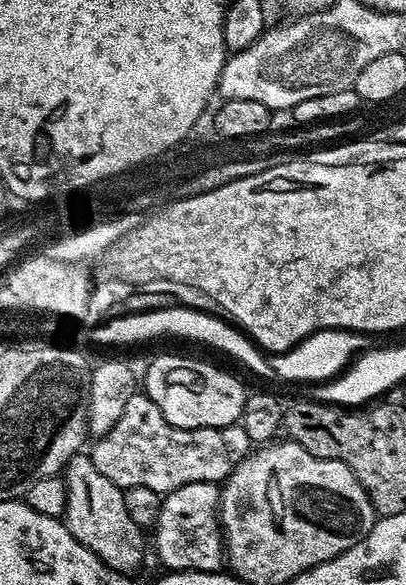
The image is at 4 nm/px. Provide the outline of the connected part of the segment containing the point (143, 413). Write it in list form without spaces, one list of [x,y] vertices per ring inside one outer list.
[[[135,392],[124,404],[124,416],[112,424],[107,434],[97,439],[89,456],[112,480],[112,484],[128,488],[152,488],[163,496],[184,484],[226,481],[239,464],[251,453],[252,443],[248,432],[240,424],[220,428],[176,428],[164,420],[160,408],[145,392]]]

